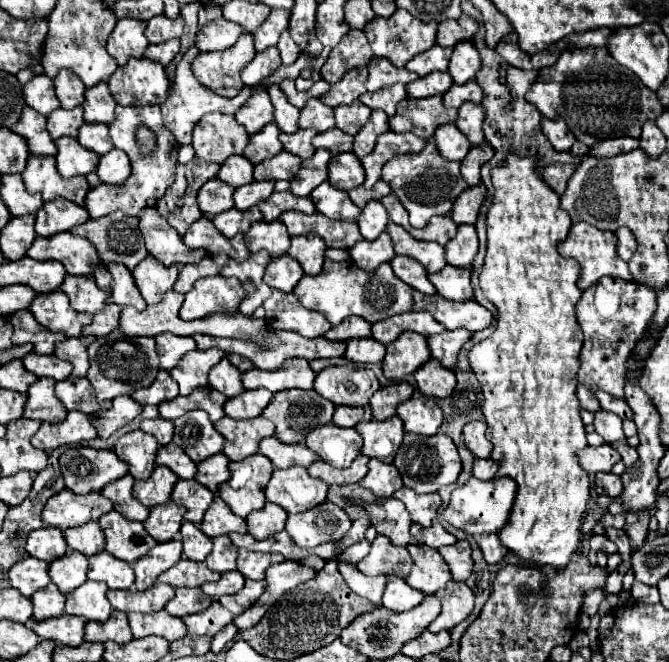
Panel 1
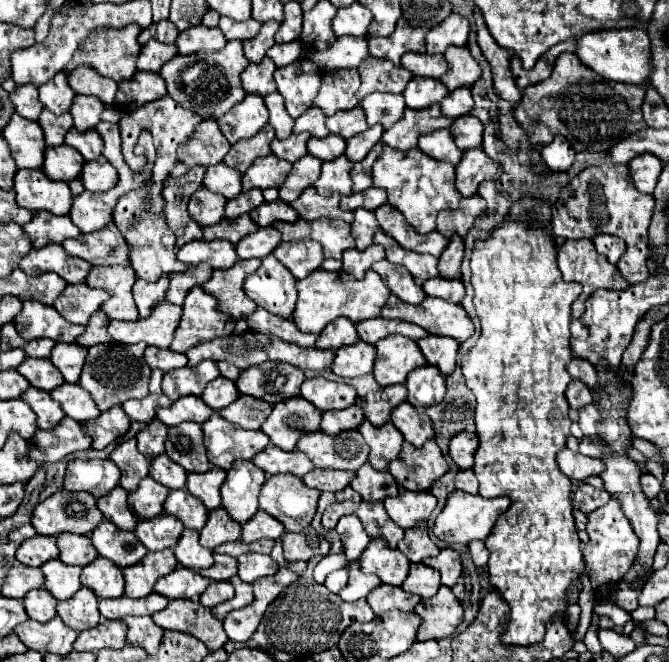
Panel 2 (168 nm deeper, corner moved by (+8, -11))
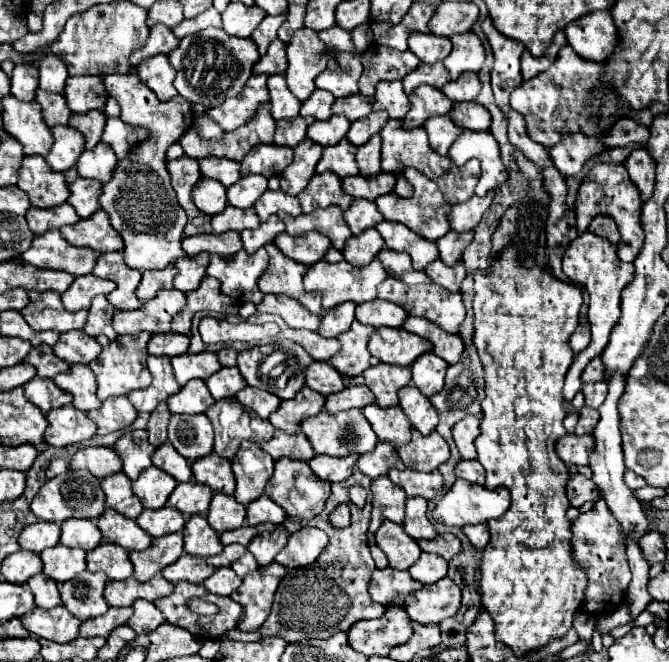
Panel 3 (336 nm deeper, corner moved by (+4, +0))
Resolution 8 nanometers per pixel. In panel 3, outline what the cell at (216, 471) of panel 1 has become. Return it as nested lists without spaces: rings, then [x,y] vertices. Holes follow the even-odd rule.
[[[211,453],[207,457],[201,457],[201,459],[193,461],[191,469],[193,469],[193,479],[195,481],[199,481],[203,485],[209,485],[213,491],[233,495],[235,479],[233,479],[233,471],[231,471],[231,461]]]

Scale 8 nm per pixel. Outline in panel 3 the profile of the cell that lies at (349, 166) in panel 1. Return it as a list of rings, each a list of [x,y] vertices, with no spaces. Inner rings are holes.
[[[347,139],[339,141],[339,145],[325,147],[323,157],[317,163],[317,173],[331,171],[339,177],[359,175],[359,169],[357,169],[357,163],[355,163],[355,153],[357,153],[357,147],[351,145]]]

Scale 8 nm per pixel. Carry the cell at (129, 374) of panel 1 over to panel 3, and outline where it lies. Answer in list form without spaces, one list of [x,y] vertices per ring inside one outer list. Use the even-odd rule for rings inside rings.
[[[139,333],[139,335],[121,335],[115,341],[109,341],[105,335],[99,335],[97,341],[101,343],[103,351],[95,361],[91,361],[91,371],[97,377],[97,397],[105,401],[113,395],[129,395],[135,389],[147,389],[151,383],[151,373],[147,369],[147,341],[151,333]]]

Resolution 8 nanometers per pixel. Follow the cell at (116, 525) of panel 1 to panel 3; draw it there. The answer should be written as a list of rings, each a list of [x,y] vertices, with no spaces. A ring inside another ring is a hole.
[[[105,509],[105,513],[97,519],[97,527],[103,533],[103,541],[119,545],[127,551],[143,551],[153,541],[153,537],[145,533],[133,519],[127,519],[113,509]]]

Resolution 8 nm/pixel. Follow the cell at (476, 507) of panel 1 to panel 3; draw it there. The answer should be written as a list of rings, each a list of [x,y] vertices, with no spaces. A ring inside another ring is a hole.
[[[457,479],[433,509],[433,519],[443,525],[465,527],[503,517],[509,509],[509,489],[487,489]]]

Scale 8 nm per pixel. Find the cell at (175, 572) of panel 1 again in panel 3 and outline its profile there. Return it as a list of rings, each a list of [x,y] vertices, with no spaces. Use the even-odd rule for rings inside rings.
[[[181,555],[173,565],[167,565],[167,569],[163,569],[163,577],[171,583],[177,581],[189,581],[189,583],[203,583],[215,569],[211,569],[211,565],[205,563],[203,557],[195,557],[195,555]]]

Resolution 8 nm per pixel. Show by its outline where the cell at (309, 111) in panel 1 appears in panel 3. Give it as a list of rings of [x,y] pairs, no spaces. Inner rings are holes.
[[[315,89],[311,93],[311,97],[301,103],[299,115],[301,117],[313,117],[313,119],[319,119],[319,121],[327,121],[333,115],[331,113],[333,101],[335,101],[335,97],[331,97],[331,93],[323,91],[323,89]]]

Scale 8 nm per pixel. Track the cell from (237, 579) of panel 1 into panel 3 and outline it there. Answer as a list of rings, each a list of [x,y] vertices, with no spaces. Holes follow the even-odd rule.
[[[231,567],[215,569],[215,573],[207,577],[207,581],[203,583],[203,587],[213,595],[229,595],[235,589],[239,589],[239,585],[241,585],[241,579],[235,575]]]

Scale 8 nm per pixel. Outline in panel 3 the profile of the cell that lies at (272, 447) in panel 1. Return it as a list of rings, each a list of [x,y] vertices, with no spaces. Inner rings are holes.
[[[275,431],[273,439],[267,441],[267,443],[263,443],[261,449],[267,451],[273,459],[289,457],[289,459],[309,461],[309,459],[315,455],[309,439],[307,439],[303,433],[287,435],[287,433],[283,433],[283,431]]]

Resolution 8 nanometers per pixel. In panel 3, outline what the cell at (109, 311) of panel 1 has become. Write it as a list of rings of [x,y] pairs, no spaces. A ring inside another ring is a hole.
[[[95,297],[93,299],[93,305],[89,309],[89,317],[87,317],[87,325],[83,327],[83,331],[91,337],[97,337],[97,335],[107,335],[111,341],[117,337],[115,329],[111,327],[111,319],[115,315],[115,307],[103,297]]]

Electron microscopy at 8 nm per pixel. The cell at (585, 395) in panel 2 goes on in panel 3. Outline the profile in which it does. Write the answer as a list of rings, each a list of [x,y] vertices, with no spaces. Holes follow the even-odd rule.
[[[595,357],[583,371],[581,375],[581,383],[587,385],[587,383],[597,383],[597,381],[603,381],[603,363],[601,363],[601,357]]]

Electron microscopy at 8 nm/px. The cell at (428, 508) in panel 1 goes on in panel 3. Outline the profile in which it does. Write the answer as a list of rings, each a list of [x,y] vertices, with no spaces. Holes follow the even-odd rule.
[[[391,469],[389,477],[391,477],[391,481],[395,481],[395,485],[399,485],[407,493],[407,497],[423,497],[423,499],[431,501],[443,489],[443,477],[437,471],[419,473],[419,471],[411,471],[411,469],[405,469],[405,471]]]

